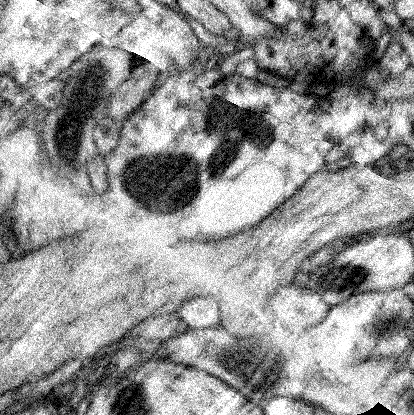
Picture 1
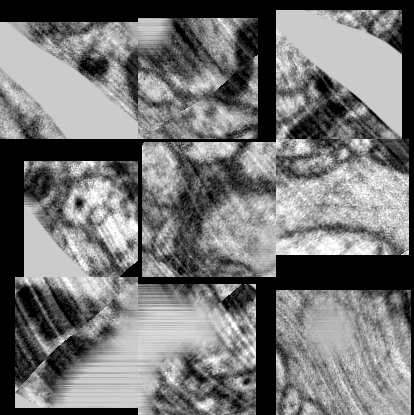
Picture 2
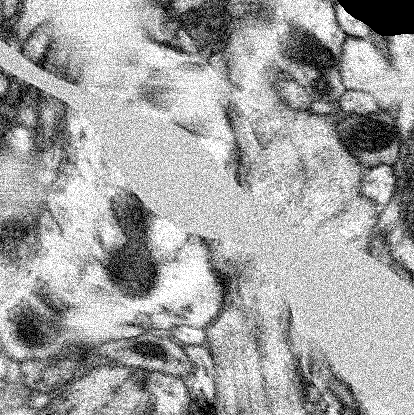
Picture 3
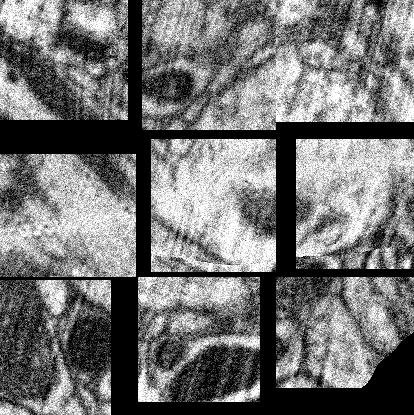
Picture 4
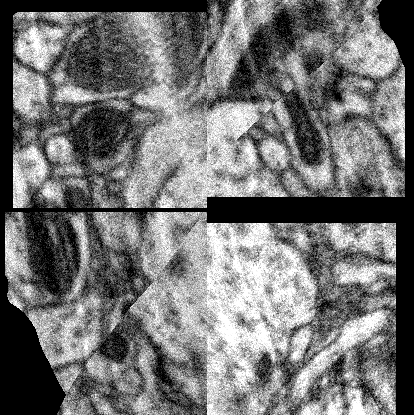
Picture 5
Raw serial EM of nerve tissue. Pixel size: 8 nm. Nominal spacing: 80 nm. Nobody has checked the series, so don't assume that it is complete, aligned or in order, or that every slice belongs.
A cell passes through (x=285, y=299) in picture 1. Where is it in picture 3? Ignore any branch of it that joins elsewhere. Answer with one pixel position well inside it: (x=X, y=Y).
(x=355, y=102)

